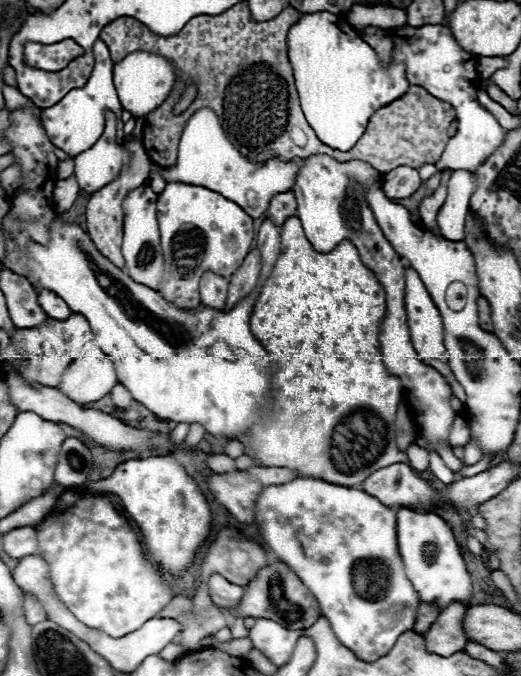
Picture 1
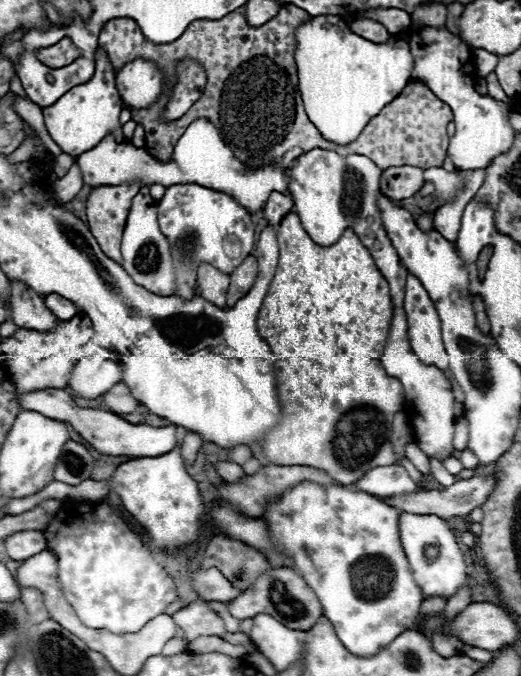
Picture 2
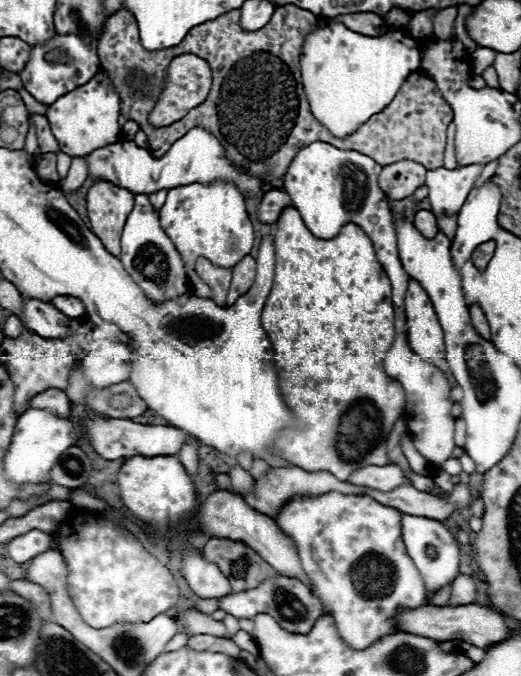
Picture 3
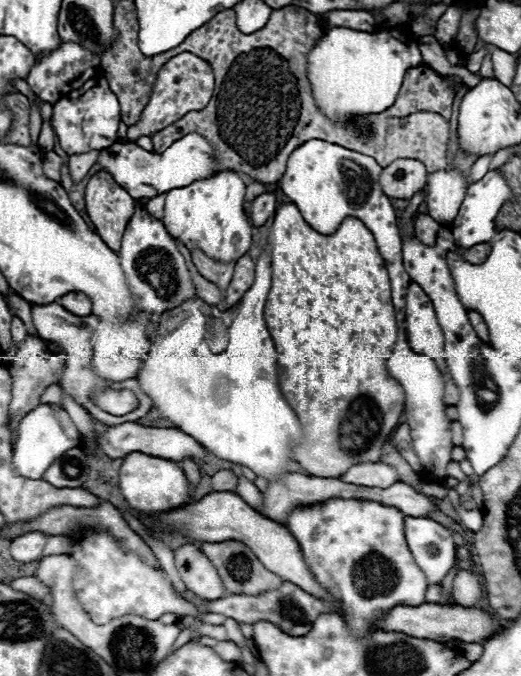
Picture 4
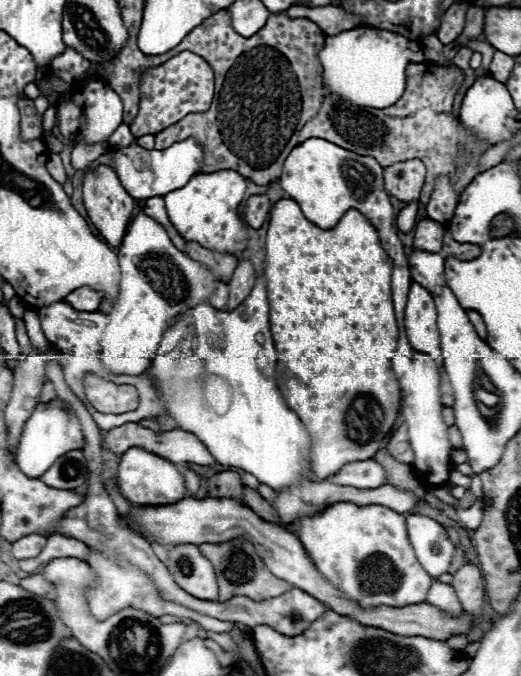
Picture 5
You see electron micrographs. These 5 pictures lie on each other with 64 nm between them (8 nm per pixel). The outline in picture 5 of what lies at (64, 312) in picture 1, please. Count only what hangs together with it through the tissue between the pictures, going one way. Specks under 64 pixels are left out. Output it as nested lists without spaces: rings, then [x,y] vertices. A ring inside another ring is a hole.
[[[88,286],[78,288],[78,290],[74,290],[74,292],[70,292],[66,296],[66,302],[70,302],[76,310],[82,310],[82,312],[94,312],[94,310],[98,310],[100,300],[102,300],[102,296],[98,294],[98,290],[88,288]]]

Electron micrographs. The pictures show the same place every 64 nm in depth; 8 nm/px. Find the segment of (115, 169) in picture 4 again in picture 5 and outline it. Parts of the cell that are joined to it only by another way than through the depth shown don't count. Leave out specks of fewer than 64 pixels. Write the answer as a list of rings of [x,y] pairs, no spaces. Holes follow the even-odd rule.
[[[186,138],[182,142],[172,144],[166,150],[144,150],[136,144],[114,150],[114,170],[126,190],[130,190],[130,196],[136,200],[146,200],[152,196],[164,196],[172,190],[178,190],[184,186],[192,176],[200,172],[202,166],[202,148],[198,146],[196,140]]]

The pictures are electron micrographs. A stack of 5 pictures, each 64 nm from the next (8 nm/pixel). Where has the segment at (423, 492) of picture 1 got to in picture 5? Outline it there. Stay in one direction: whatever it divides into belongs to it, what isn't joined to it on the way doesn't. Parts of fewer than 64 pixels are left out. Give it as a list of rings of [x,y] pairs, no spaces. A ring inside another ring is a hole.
[[[364,460],[364,462],[348,462],[344,464],[336,474],[326,478],[328,482],[340,484],[340,486],[354,486],[358,490],[370,490],[370,488],[380,488],[386,482],[386,474],[382,466],[374,460]]]

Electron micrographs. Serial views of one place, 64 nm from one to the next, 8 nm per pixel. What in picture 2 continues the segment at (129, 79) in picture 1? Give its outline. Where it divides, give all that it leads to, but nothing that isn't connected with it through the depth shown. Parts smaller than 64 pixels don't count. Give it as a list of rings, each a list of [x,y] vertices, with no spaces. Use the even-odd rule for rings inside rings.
[[[138,58],[130,62],[116,74],[116,86],[120,90],[122,100],[128,106],[144,108],[158,100],[162,94],[162,80],[164,74],[148,60]]]

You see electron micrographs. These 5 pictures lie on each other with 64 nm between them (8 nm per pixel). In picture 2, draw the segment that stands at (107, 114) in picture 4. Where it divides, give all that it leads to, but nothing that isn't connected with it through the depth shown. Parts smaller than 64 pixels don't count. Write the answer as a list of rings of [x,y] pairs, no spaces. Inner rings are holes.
[[[98,48],[96,50],[96,72],[94,72],[94,76],[86,84],[74,86],[72,90],[68,90],[68,94],[64,94],[52,106],[46,106],[44,108],[44,120],[46,120],[46,128],[52,136],[52,140],[62,148],[62,152],[76,158],[76,156],[92,150],[108,134],[116,136],[118,143],[125,141],[118,117],[121,111],[122,98],[120,98],[116,84],[114,84],[112,66],[110,66],[104,50]]]

